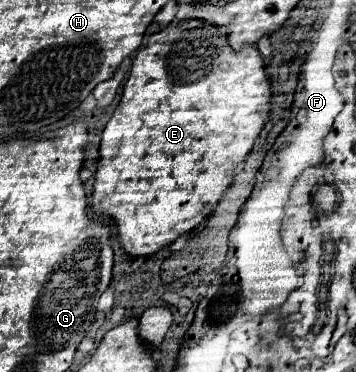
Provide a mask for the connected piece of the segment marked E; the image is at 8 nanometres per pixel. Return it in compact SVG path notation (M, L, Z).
M174 20L148 38L148 44L136 54L136 58L132 62L130 76L122 88L120 104L116 106L110 122L104 128L102 142L100 142L100 162L98 162L94 192L92 192L92 208L96 212L108 214L116 220L120 244L128 254L132 254L132 256L154 254L160 248L172 244L180 234L196 228L208 214L212 214L212 210L224 196L226 188L232 184L234 168L244 162L246 154L252 150L254 140L258 138L260 130L264 128L264 124L268 120L270 98L272 98L272 84L264 72L262 54L258 52L258 48L254 44L244 44L240 50L232 50L232 46L228 44L228 34L224 32L222 26L210 26L204 20L180 20L180 22Z

